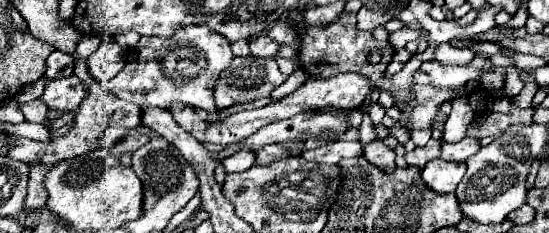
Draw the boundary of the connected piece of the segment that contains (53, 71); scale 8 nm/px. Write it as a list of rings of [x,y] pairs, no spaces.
[[[54,50],[48,56],[48,60],[46,60],[46,78],[48,80],[66,78],[66,76],[72,76],[72,72],[74,72],[74,58],[70,54]]]

